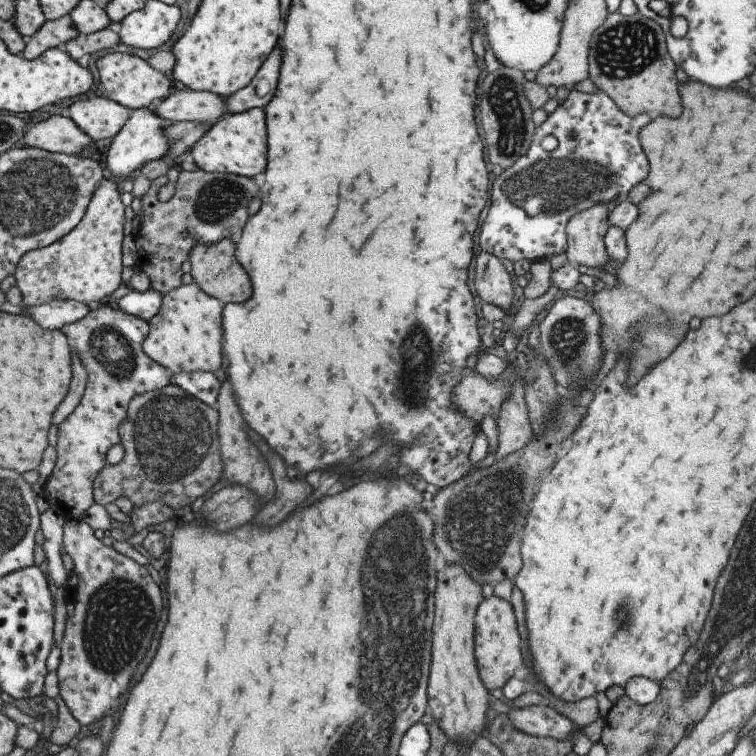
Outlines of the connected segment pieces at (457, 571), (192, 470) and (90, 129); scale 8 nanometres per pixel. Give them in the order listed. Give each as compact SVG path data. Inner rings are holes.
M446 564L438 572L436 624L432 636L431 665L427 682L427 708L447 738L468 738L470 746L488 722L488 690L480 678L475 659L475 616L484 600L482 587L461 564Z
M172 382L160 390L136 395L129 402L126 418L120 423L119 435L120 443L125 448L123 460L114 466L107 463L93 482L93 499L99 505L114 504L120 496L124 496L133 502L134 507L160 502L178 510L178 508L190 506L196 498L204 496L222 476L222 468L204 468L204 464L206 466L220 464L220 458L218 458L218 452L220 452L218 412L212 410L212 414L210 414L208 406L204 406L202 402L196 400L195 396Z
M95 96L74 102L65 113L96 142L115 136L132 110L106 96Z

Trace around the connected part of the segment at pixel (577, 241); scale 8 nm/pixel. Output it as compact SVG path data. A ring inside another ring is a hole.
M606 203L577 213L567 224L567 260L574 266L584 264L590 268L600 268L608 264L604 237L607 233L608 208Z

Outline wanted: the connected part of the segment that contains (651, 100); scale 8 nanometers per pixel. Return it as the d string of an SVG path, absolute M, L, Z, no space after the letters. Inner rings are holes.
M620 11L608 13L602 26L599 26L592 35L590 43L589 77L596 88L602 89L622 109L622 112L635 117L647 112L654 116L678 116L682 112L680 92L678 92L678 78L676 78L676 64L670 58L664 42L664 32L660 25L640 11L632 16L622 16Z

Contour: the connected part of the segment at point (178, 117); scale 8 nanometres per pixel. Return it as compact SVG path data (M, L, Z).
M183 89L152 105L151 109L170 124L178 121L215 123L227 114L227 98L210 91Z

